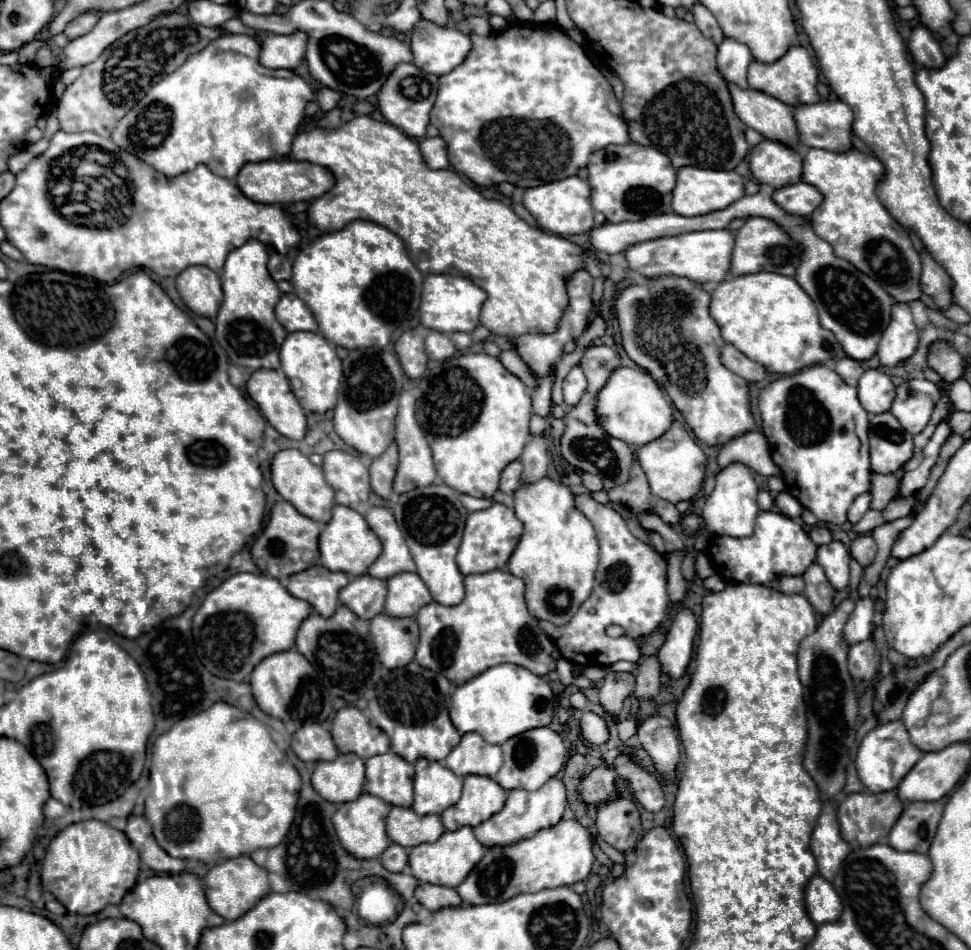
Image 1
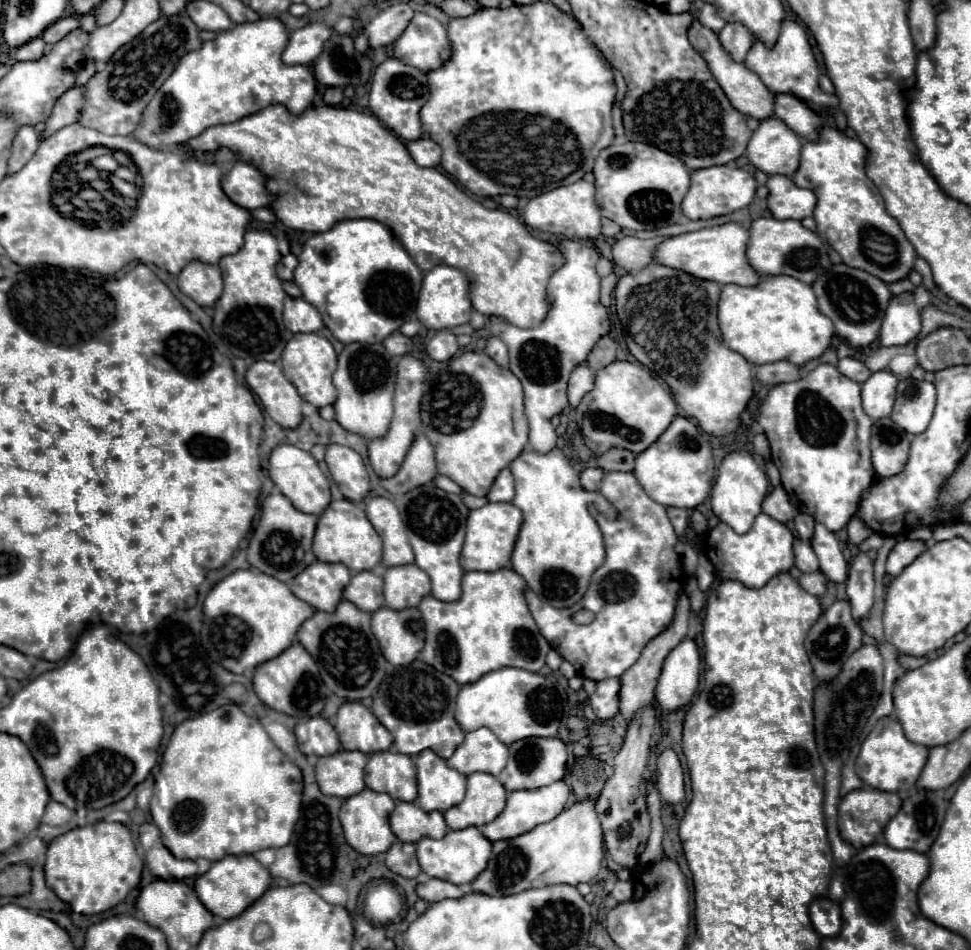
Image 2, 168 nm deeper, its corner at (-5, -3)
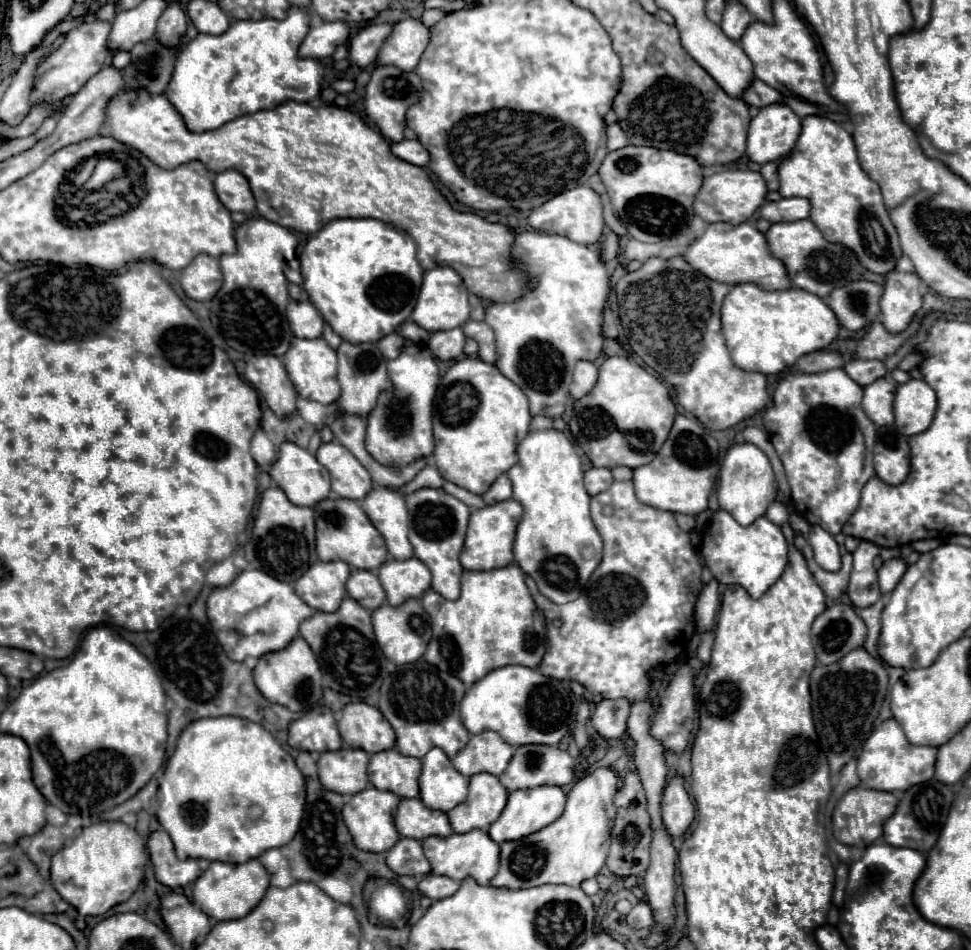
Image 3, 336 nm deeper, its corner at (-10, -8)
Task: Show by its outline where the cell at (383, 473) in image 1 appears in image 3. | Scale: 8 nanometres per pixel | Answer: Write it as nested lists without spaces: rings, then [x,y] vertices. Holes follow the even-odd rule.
[[[420,344],[404,346],[398,358],[388,360],[388,376],[394,384],[394,392],[380,394],[366,426],[366,450],[382,466],[406,466],[422,456],[430,456],[434,450],[432,400],[440,382],[440,372],[434,356],[424,350],[428,348]]]

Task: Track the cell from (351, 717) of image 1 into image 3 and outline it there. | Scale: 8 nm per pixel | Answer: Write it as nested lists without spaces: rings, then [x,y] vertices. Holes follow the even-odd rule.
[[[366,702],[346,704],[338,730],[346,746],[362,748],[368,754],[390,750],[396,742],[388,720],[382,716],[382,712],[378,712],[378,708],[368,706]]]

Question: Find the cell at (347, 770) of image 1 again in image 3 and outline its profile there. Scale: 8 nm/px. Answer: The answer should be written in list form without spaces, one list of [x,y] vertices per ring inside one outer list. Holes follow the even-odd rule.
[[[362,750],[324,752],[318,760],[318,778],[326,790],[336,794],[362,792],[368,786],[368,762],[370,756]]]

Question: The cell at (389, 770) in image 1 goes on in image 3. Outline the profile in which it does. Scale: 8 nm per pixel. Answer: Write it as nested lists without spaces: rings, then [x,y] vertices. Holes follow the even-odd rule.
[[[396,748],[372,754],[368,764],[370,784],[386,788],[400,798],[418,796],[418,772],[422,764],[418,758],[402,756]]]

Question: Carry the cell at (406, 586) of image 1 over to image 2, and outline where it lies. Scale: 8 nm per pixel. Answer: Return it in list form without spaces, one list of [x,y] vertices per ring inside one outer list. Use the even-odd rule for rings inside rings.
[[[415,563],[387,567],[383,573],[385,605],[393,609],[417,607],[417,603],[431,593],[431,581]]]

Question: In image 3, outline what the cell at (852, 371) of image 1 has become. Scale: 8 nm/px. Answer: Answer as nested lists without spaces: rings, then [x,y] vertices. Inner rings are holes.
[[[852,358],[844,364],[844,372],[858,382],[860,386],[868,386],[874,380],[882,378],[886,374],[886,368],[878,360],[862,360],[862,358]]]

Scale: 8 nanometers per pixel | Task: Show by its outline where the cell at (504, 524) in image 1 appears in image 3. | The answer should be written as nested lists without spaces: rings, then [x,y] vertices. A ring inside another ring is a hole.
[[[504,500],[492,506],[484,506],[480,510],[472,510],[464,550],[460,554],[464,570],[490,570],[510,566],[514,562],[512,544],[520,518],[522,518],[522,506],[516,500]]]

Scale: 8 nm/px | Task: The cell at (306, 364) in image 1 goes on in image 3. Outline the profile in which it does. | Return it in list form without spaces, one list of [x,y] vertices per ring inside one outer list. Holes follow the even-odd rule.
[[[294,338],[288,352],[282,356],[282,362],[286,366],[286,372],[292,380],[298,396],[320,402],[320,404],[332,404],[340,398],[340,388],[338,388],[338,380],[336,380],[338,358],[336,358],[336,352],[326,344],[324,338],[314,338],[314,340]]]

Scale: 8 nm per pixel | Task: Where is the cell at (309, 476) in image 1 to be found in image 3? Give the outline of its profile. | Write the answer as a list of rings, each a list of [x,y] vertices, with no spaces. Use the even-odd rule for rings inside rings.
[[[284,442],[278,460],[270,468],[272,480],[286,492],[292,504],[314,508],[330,494],[330,476],[322,464],[304,448]]]

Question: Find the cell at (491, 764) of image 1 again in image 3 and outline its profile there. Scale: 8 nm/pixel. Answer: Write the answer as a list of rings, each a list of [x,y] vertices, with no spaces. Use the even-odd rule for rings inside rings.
[[[482,732],[470,738],[466,748],[452,760],[452,766],[468,778],[480,772],[500,776],[512,756],[514,748],[506,744],[496,732]]]

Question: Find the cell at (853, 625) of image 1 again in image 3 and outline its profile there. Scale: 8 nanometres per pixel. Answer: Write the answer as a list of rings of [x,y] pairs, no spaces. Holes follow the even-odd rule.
[[[862,540],[852,556],[854,556],[854,568],[850,574],[848,596],[856,608],[868,608],[882,596],[878,588],[878,572],[874,568],[878,546],[868,540]]]

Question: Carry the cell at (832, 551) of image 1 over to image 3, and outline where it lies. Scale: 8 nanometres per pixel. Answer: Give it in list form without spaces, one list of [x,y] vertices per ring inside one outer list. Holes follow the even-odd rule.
[[[812,526],[810,534],[808,534],[808,542],[814,550],[814,560],[828,572],[838,572],[840,566],[842,566],[842,556],[840,556],[840,548],[836,544],[836,540],[826,532],[822,530],[820,526]],[[812,538],[814,538],[814,544],[812,544]]]

